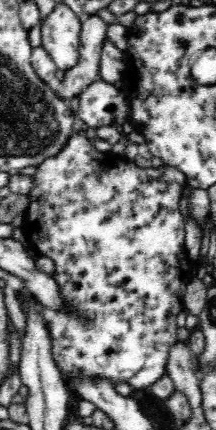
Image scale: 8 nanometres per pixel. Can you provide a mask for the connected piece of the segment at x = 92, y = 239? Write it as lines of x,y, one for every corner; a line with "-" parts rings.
84,131
73,133
58,154
45,158
38,165
34,188
28,194
30,196
29,205
22,216
21,223
27,238
27,244
38,255
49,256
55,262
53,276
62,287
62,295
68,301
74,302
76,309
92,321
87,326
87,324
79,322
79,320
67,318
65,314
50,316
50,327
52,327
54,339
53,354
58,366
63,371
63,375
70,373
71,369
81,369
81,372
86,373
102,373
102,375
109,376
116,383
128,382
133,389
146,389
154,380
158,380
162,374
165,374
164,362
167,358
167,349
178,340
176,338
177,324
175,319
181,311
185,310
183,293
185,287
195,278
192,276
192,270
196,268
196,265
188,257
184,246
184,221
182,214
178,210
182,188
184,188
186,183
185,176
178,169
171,166
142,168
136,166
136,163
132,166
132,163
133,161
130,161
130,164
126,164
122,160
122,155
97,151
92,141
87,139

